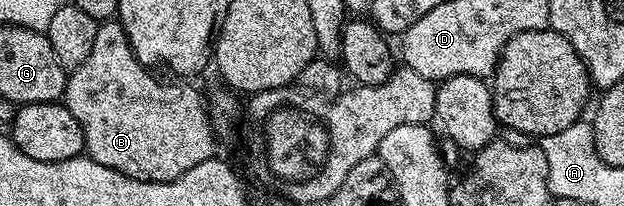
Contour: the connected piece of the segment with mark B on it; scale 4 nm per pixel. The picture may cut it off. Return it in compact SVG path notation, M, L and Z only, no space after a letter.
M117 21L99 22L96 29L96 41L92 41L92 53L88 53L88 57L80 66L73 68L69 72L66 80L66 93L64 102L66 108L72 113L72 117L76 117L76 121L80 121L80 129L84 133L84 141L86 142L85 154L89 158L94 159L100 165L108 165L108 169L116 169L120 173L124 173L133 179L140 181L148 181L149 183L167 183L173 179L179 179L184 173L188 173L188 169L196 169L196 165L200 165L204 161L215 158L214 139L216 132L211 126L211 118L208 110L207 100L202 99L202 95L194 87L189 87L186 81L170 81L174 83L161 83L158 79L153 79L151 72L138 60L136 53L132 53L132 45L128 41L128 37L124 33L121 23Z

